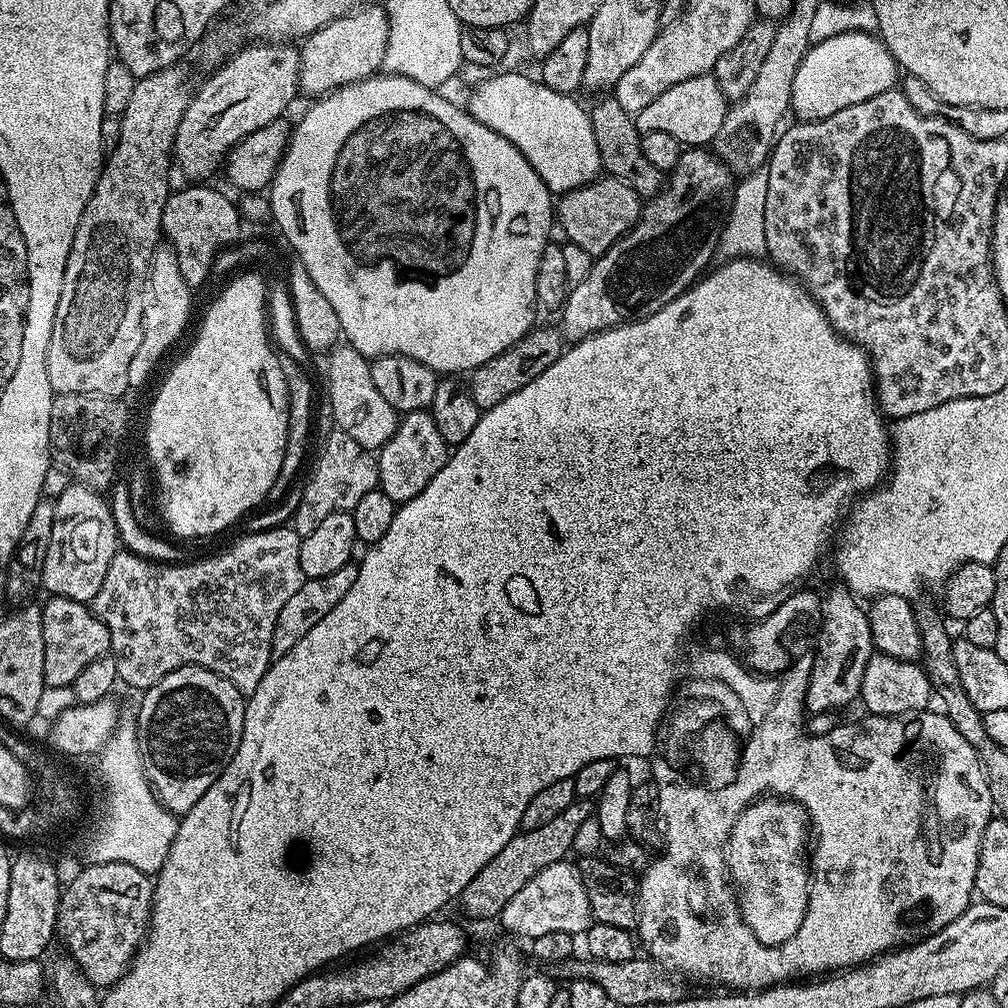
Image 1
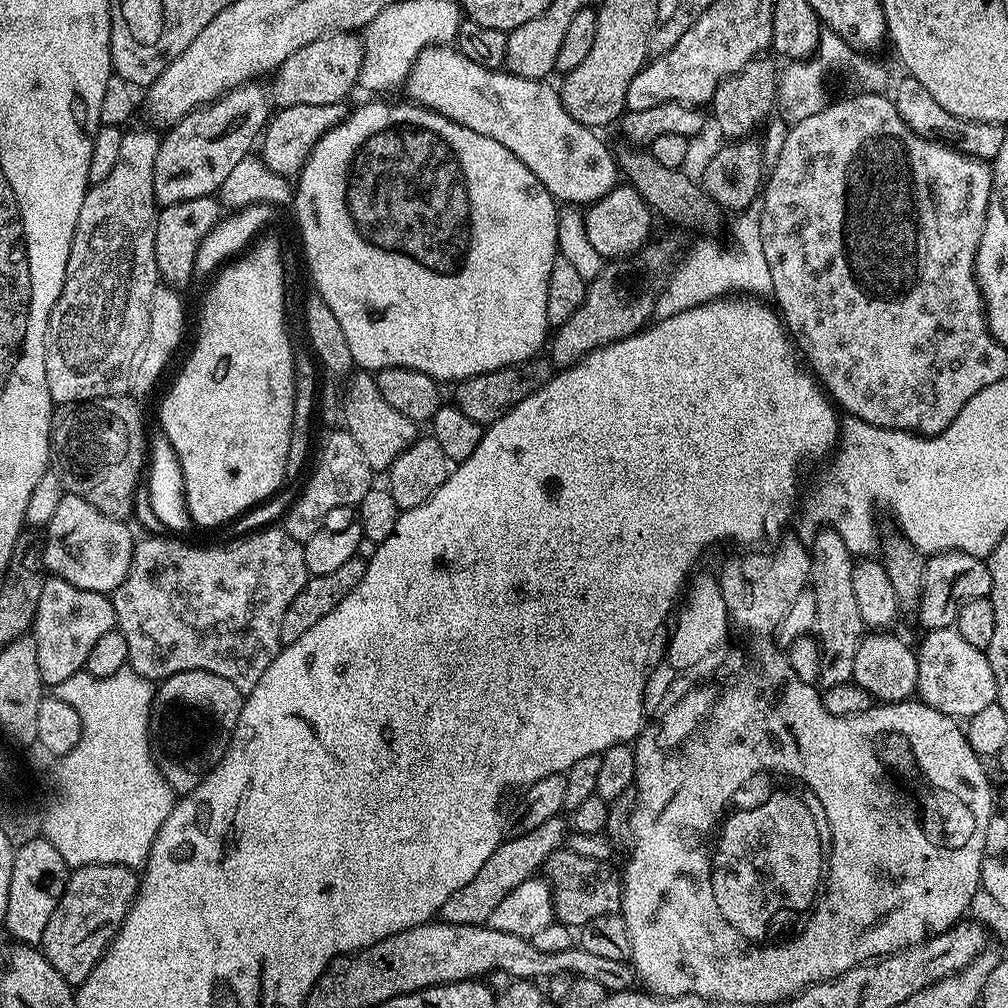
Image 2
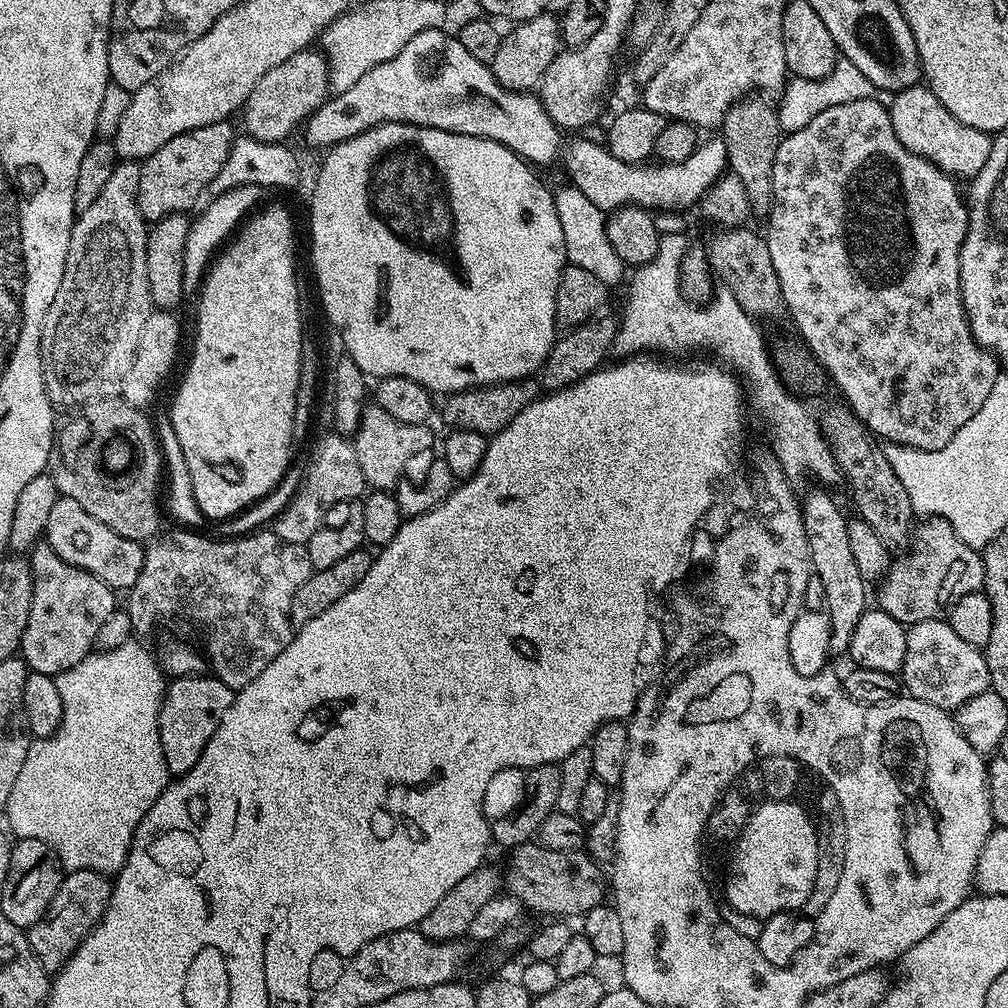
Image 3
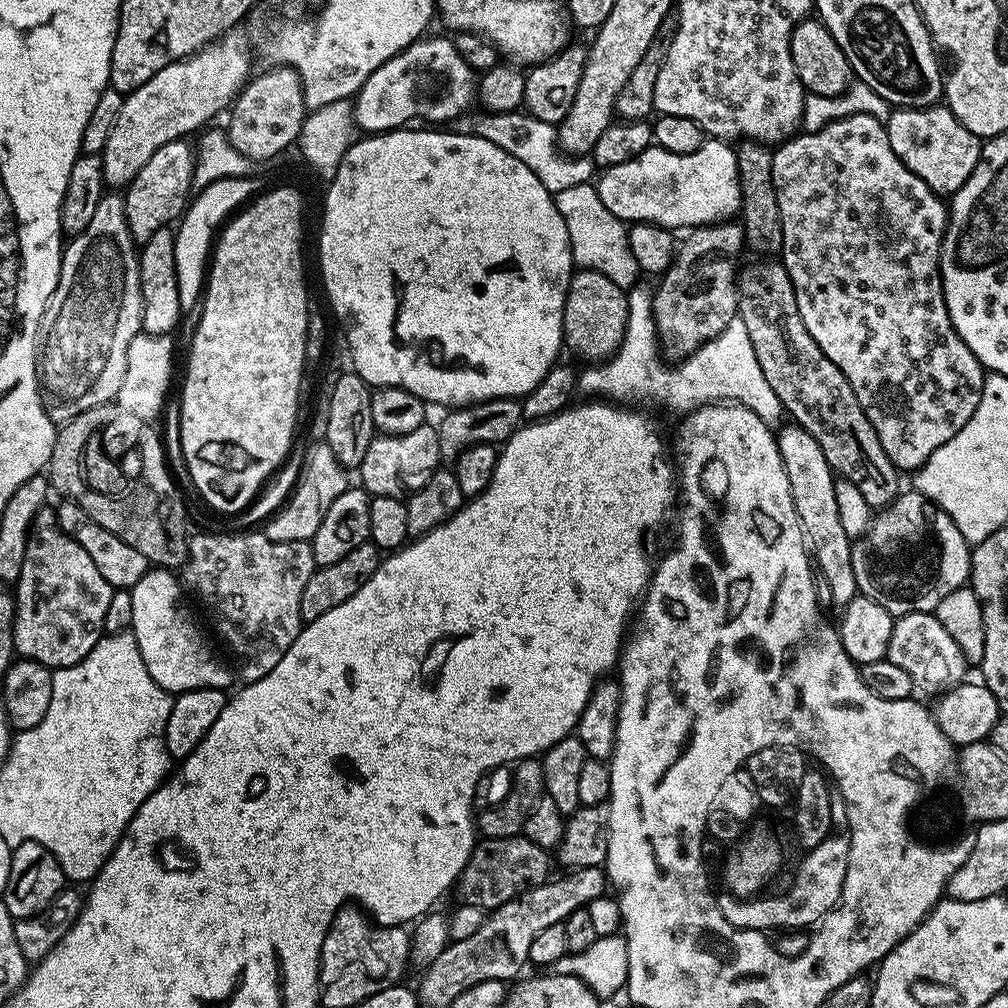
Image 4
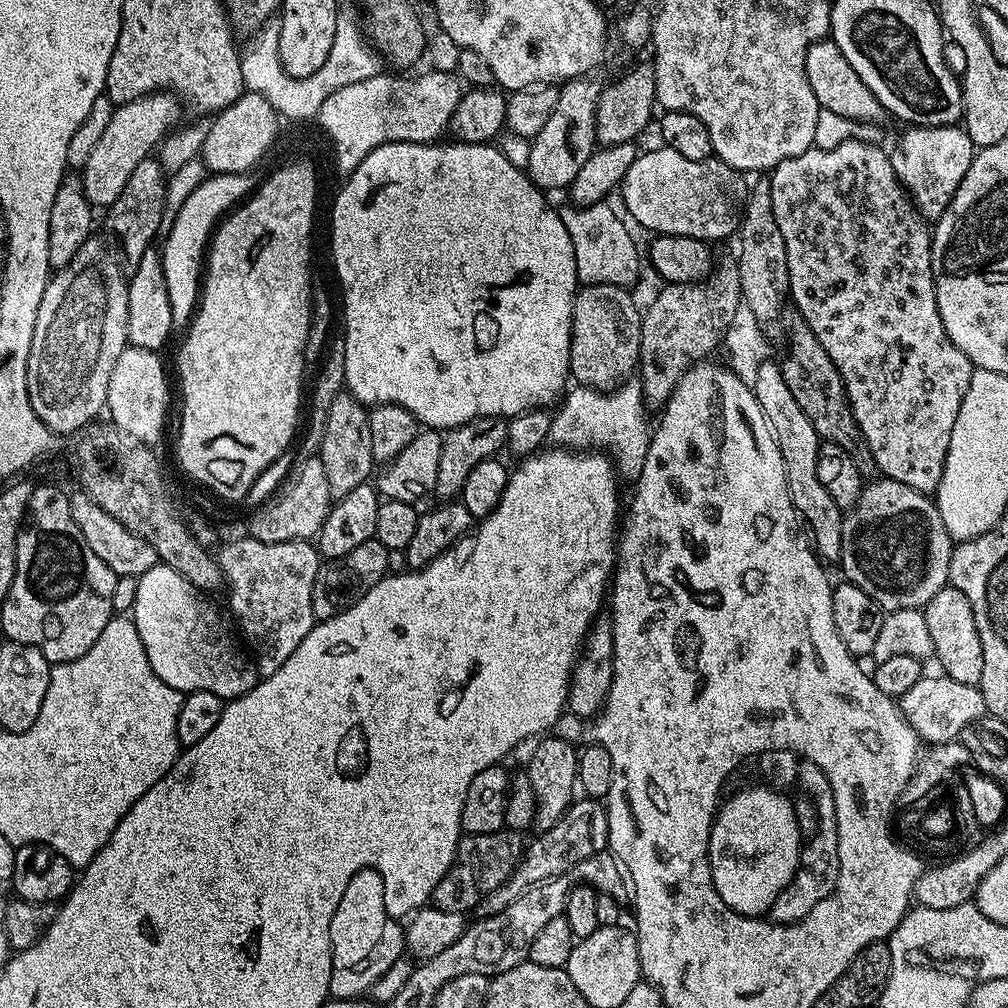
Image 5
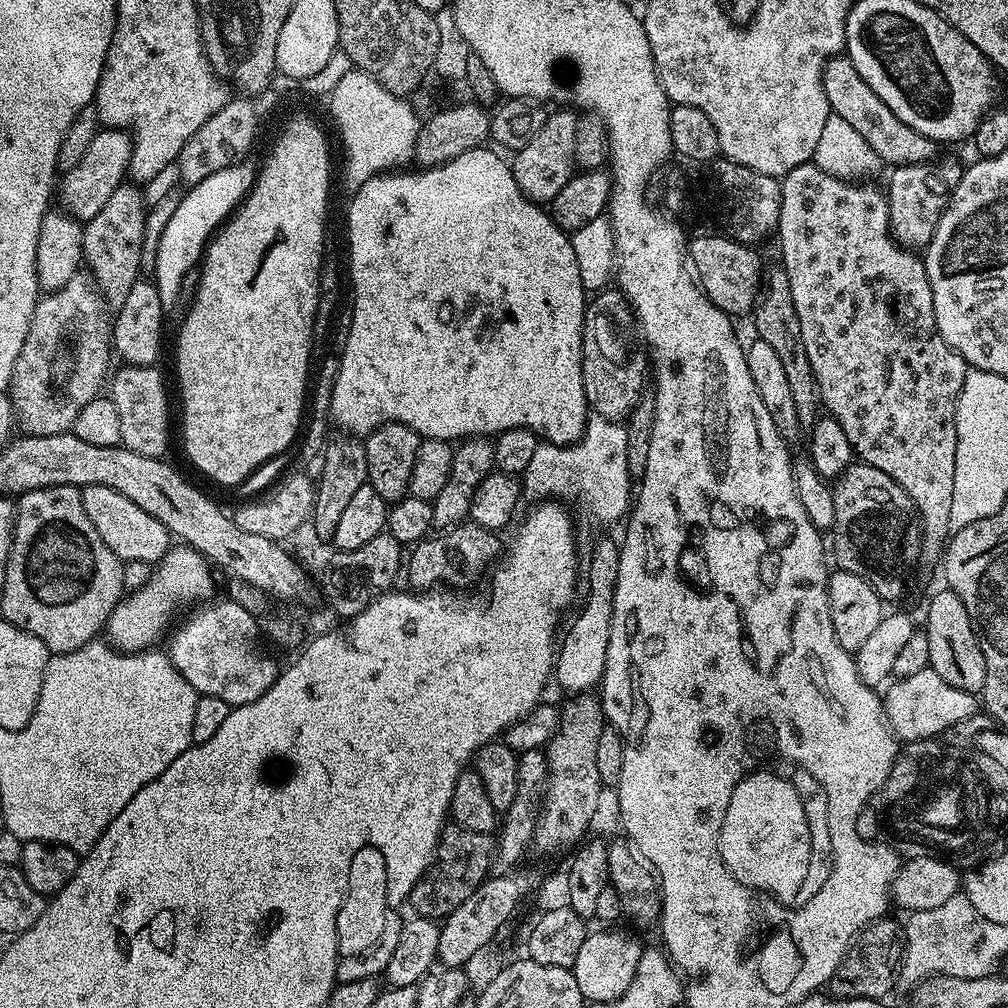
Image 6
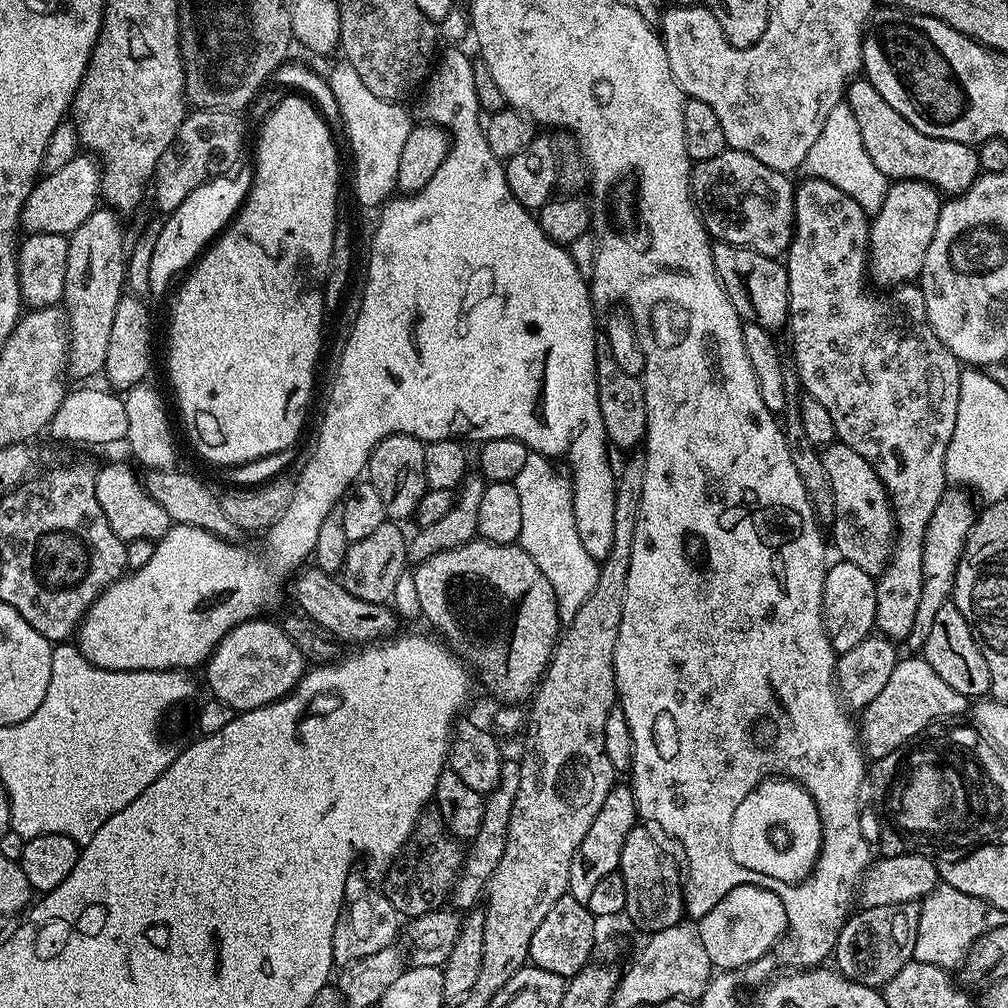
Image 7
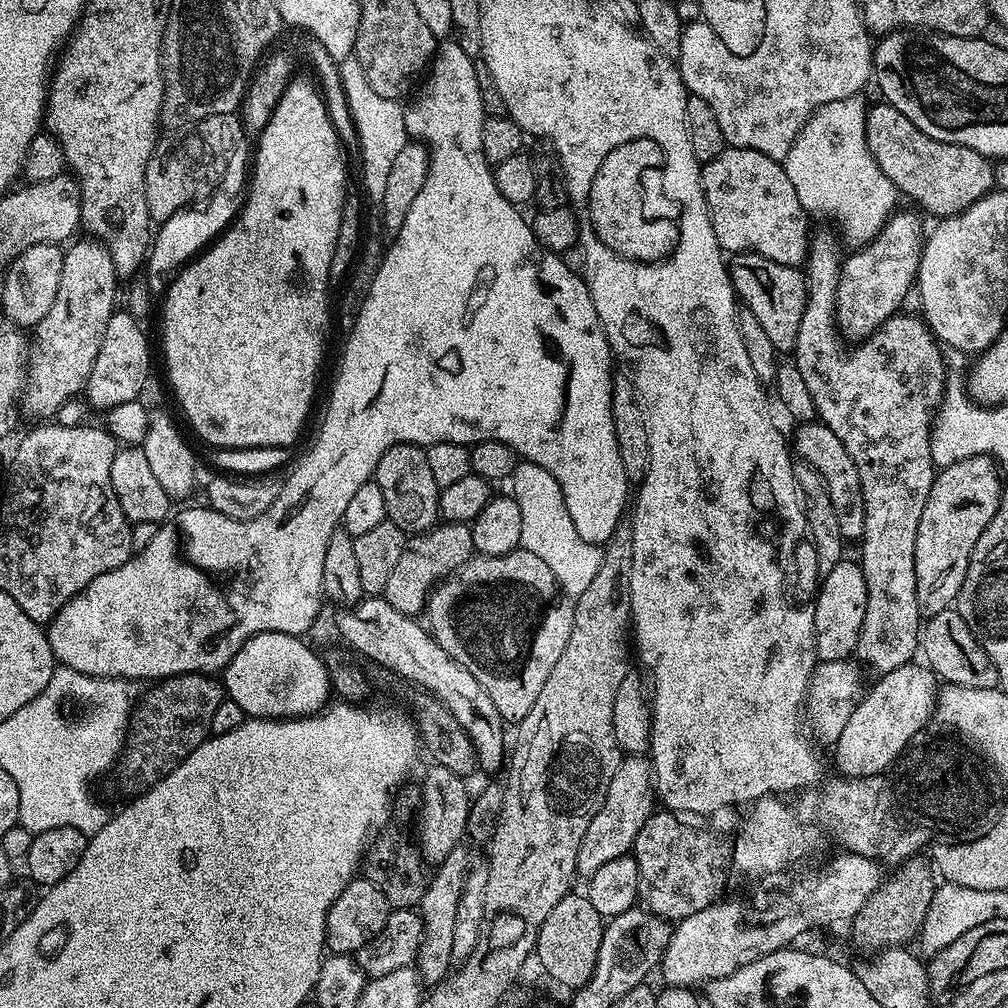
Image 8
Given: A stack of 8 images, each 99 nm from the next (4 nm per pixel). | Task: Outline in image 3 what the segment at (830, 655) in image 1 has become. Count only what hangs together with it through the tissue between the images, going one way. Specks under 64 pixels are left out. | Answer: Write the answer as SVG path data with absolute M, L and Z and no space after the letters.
M823 487L816 488L808 497L803 497L802 511L804 513L804 529L806 530L806 542L808 543L808 556L812 559L811 571L822 582L823 593L825 594L823 611L827 613L830 626L829 650L832 654L847 653L850 646L850 638L854 638L854 626L858 626L858 618L869 607L870 592L867 592L866 582L858 574L858 566L854 566L854 554L850 550L850 534L848 533L849 517L844 516L842 509L836 505L834 497L830 496Z

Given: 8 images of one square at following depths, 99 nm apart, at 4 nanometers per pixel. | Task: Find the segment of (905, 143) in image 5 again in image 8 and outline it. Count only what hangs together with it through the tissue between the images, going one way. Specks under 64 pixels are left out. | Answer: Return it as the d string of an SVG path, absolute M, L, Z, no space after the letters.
M893 212L871 242L843 257L836 291L836 326L845 341L859 342L877 332L890 317L903 309L900 307L908 291L913 291L920 265L920 250L926 239L921 213L916 212Z

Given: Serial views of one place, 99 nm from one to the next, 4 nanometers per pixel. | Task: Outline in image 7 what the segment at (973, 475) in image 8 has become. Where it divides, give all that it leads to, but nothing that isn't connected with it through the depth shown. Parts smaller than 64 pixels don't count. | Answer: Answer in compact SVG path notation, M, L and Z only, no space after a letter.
M959 486L949 487L927 524L922 554L922 595L918 598L913 629L910 630L910 634L907 635L904 641L905 647L909 647L908 650L911 653L916 654L923 651L926 640L930 636L931 627L934 626L935 615L951 599L952 586L957 572L957 562L960 560L965 540L976 517L976 510L973 510L967 496L969 495L965 492L965 489Z

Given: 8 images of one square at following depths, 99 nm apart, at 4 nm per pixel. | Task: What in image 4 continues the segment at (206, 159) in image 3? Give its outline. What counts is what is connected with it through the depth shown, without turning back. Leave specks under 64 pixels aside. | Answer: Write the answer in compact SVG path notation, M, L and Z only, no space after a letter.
M187 139L166 142L166 146L161 146L150 157L150 162L146 162L146 166L142 166L142 170L138 170L136 177L126 185L123 193L126 222L137 245L144 245L154 230L169 227L184 215L185 207L194 192L192 179L196 164L193 145L188 143Z

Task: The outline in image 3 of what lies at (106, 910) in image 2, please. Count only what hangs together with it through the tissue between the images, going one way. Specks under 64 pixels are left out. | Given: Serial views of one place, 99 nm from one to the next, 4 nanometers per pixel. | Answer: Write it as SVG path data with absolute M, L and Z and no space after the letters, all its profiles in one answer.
M78 870L65 875L64 883L61 884L58 894L54 894L46 914L42 914L39 922L26 932L37 962L49 974L59 972L61 966L72 957L74 950L78 950L81 942L104 919L104 911L112 897L113 887L113 881L103 872Z

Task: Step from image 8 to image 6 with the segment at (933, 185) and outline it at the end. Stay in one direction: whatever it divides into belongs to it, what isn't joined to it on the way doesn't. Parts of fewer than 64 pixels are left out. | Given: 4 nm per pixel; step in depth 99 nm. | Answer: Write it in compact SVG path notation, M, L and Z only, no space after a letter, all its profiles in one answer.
M847 55L833 56L828 61L822 74L822 84L831 115L846 118L846 122L850 122L850 126L854 126L854 130L874 146L874 154L878 154L885 165L927 164L937 159L937 141L918 134L914 126L906 126L906 122L902 122L902 118L898 118L898 114L894 114L894 110L890 110L874 90L870 90L870 86L866 86L862 74L854 70L854 62L850 62Z

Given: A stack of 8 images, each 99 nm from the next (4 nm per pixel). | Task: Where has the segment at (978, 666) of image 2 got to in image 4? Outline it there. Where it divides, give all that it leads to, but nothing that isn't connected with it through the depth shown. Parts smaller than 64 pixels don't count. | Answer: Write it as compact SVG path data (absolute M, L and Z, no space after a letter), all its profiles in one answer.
M911 612L895 617L886 658L906 670L920 692L935 694L956 687L965 679L964 671L970 668L962 650L958 650L958 642L946 634L946 626L942 626L942 622L938 622L936 615L930 612Z

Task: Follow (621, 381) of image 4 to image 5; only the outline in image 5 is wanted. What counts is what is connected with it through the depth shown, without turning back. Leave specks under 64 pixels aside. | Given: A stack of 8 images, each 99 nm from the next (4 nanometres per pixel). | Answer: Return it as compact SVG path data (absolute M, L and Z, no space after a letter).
M639 383L622 384L611 392L572 386L565 391L555 409L550 440L553 445L569 450L603 450L614 457L619 479L635 482L640 479L648 443L652 441L653 429L650 424L648 428L648 415L650 412Z

